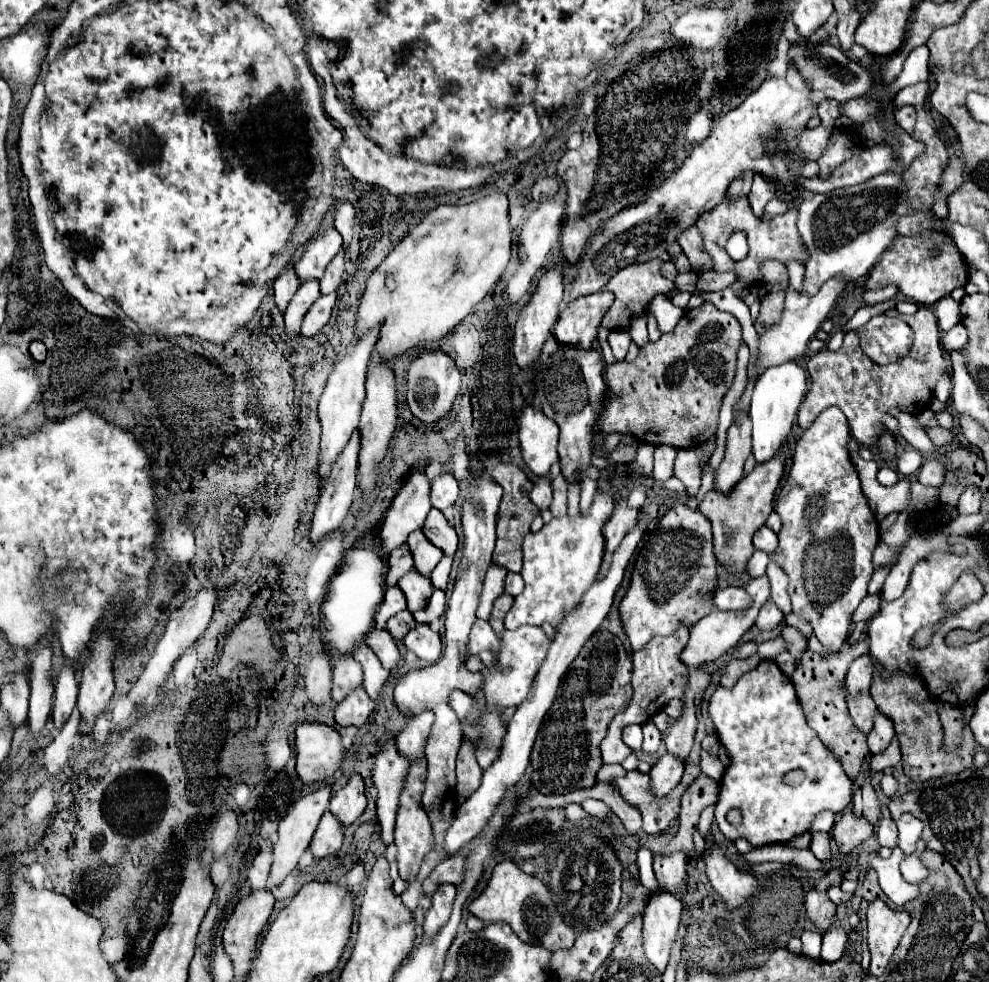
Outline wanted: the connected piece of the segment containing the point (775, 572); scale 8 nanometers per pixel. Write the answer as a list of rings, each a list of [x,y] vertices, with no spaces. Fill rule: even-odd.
[[[771,560],[767,566],[767,578],[771,582],[771,600],[785,612],[785,616],[791,612],[791,602],[787,594],[787,576],[783,570]]]

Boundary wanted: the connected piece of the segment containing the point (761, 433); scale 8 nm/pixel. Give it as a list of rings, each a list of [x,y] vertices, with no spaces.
[[[785,362],[779,366],[771,366],[763,372],[763,376],[757,380],[751,400],[751,422],[753,422],[753,456],[757,462],[771,460],[775,452],[781,448],[781,444],[791,434],[791,426],[797,418],[799,404],[803,402],[807,392],[807,374],[805,370],[795,362]]]

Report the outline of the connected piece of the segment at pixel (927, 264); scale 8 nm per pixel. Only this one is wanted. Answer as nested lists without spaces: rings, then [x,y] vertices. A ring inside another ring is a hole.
[[[919,232],[915,236],[897,236],[873,266],[865,286],[883,288],[885,284],[895,284],[909,300],[929,306],[951,294],[955,288],[963,288],[967,280],[967,264],[955,242],[941,232]],[[931,250],[935,254],[931,254]]]

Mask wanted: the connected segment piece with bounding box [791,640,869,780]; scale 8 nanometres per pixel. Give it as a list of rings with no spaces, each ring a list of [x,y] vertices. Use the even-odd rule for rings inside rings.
[[[867,640],[861,644],[851,644],[851,646],[843,648],[839,654],[827,656],[827,658],[815,654],[815,652],[805,652],[799,662],[799,668],[791,676],[791,682],[795,686],[799,702],[803,706],[807,724],[817,732],[817,736],[829,748],[829,752],[833,752],[833,756],[839,758],[843,770],[847,772],[847,776],[851,780],[855,780],[857,774],[861,772],[861,768],[863,768],[861,764],[863,764],[863,758],[869,752],[869,748],[867,736],[855,726],[849,714],[846,693],[843,688],[845,688],[845,677],[849,664],[853,662],[853,658],[863,656],[863,654],[869,654]]]

